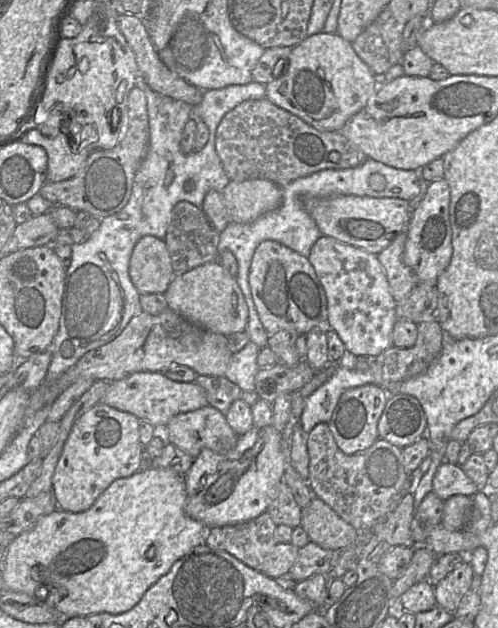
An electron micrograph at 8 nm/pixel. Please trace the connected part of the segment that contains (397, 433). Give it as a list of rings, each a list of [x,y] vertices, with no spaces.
[[[388,394],[388,401],[378,421],[378,436],[404,448],[427,430],[427,419],[417,398],[408,394]]]

